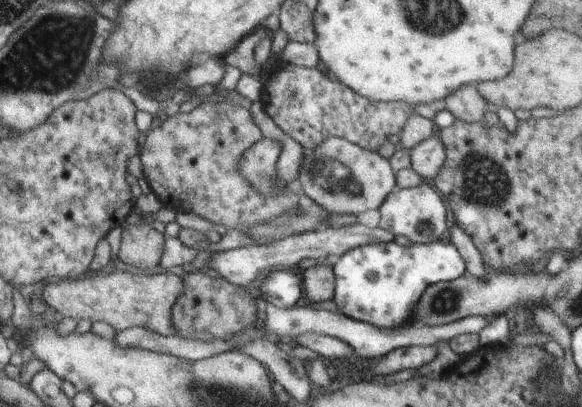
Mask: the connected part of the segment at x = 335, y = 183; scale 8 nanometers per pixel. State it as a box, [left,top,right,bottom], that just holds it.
[296,137,399,216]

